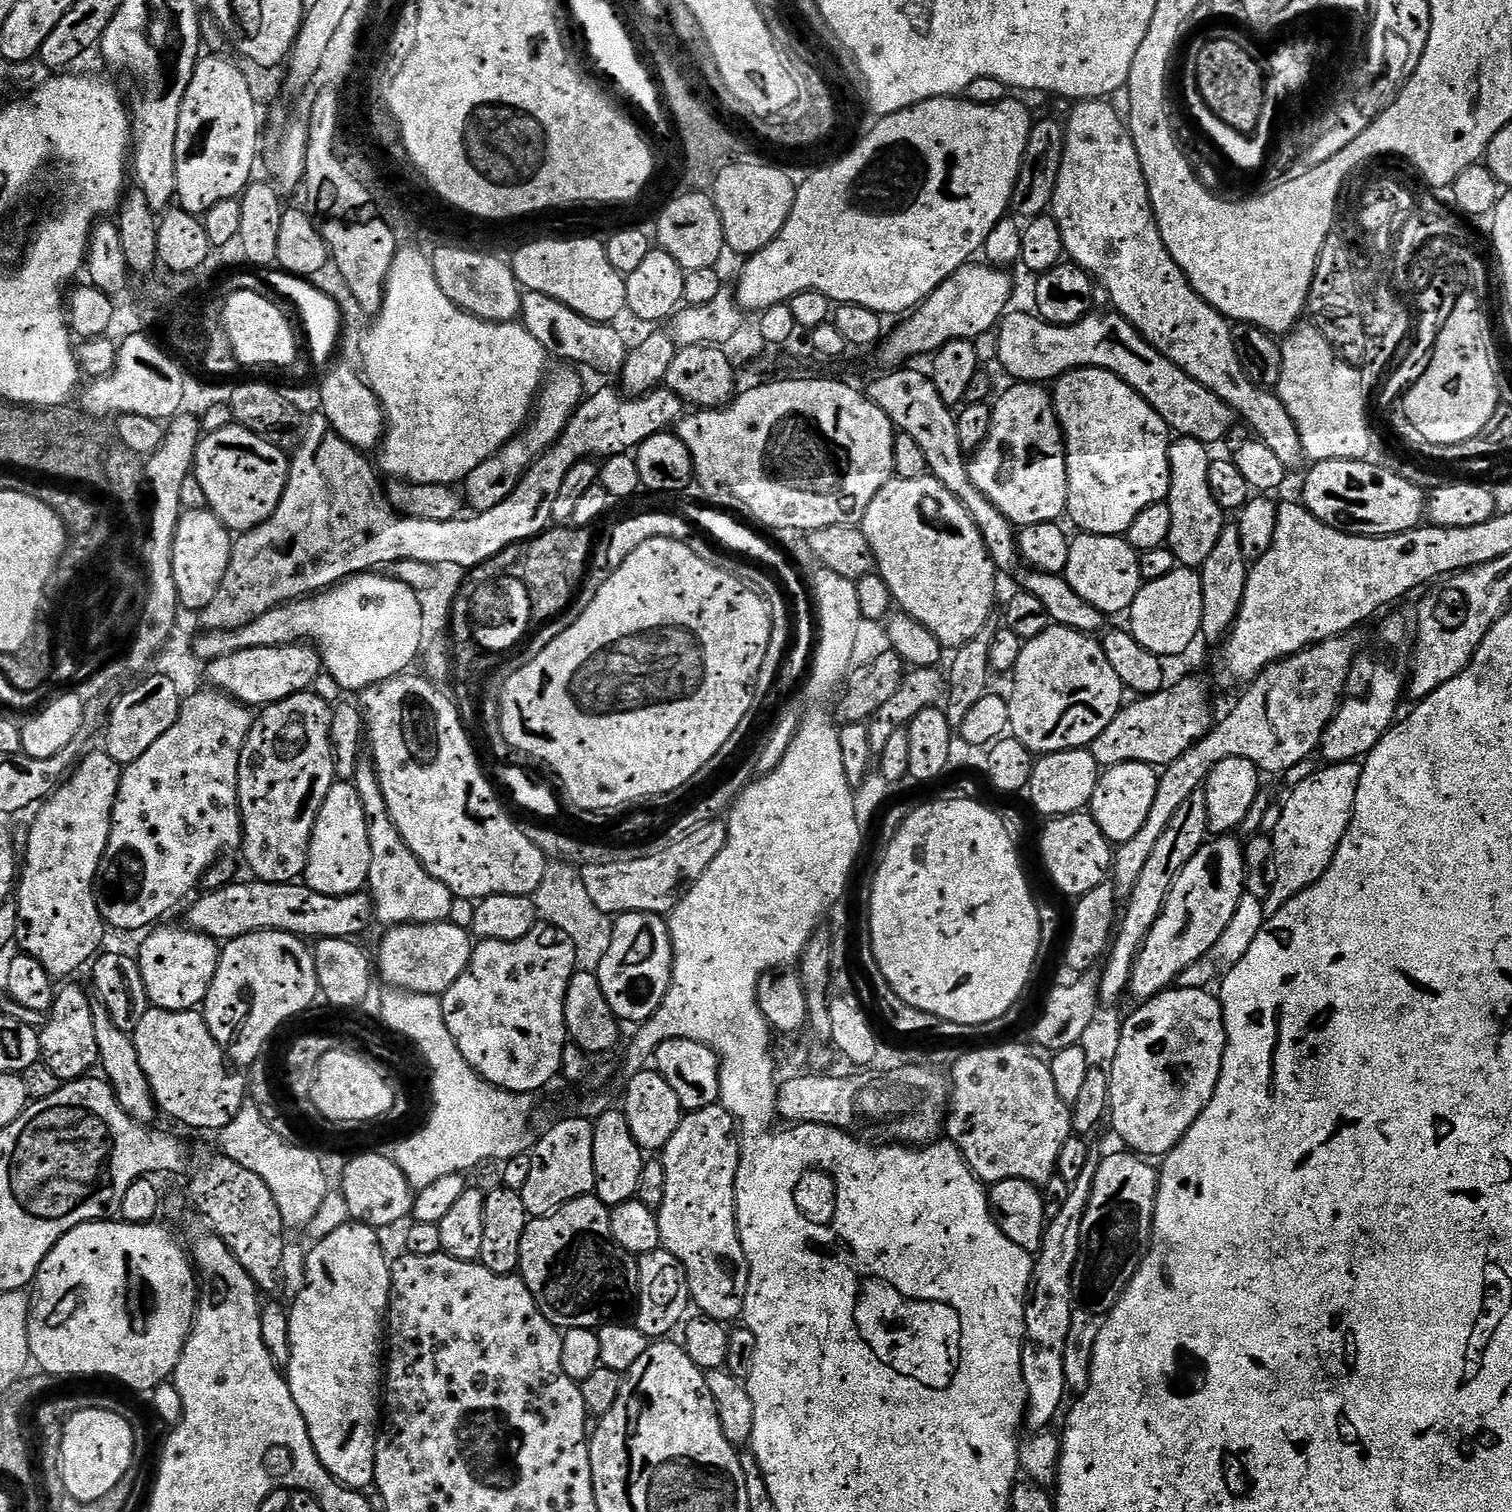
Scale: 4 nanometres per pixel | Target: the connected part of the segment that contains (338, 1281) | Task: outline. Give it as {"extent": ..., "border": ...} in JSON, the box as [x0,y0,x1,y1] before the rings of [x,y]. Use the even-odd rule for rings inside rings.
{"extent":[286,1223,392,1490],"border":[[[347,1223],[326,1233],[307,1253],[304,1289],[291,1301],[288,1314],[292,1357],[286,1366],[286,1379],[322,1466],[339,1484],[368,1490],[376,1479],[376,1438],[382,1428],[382,1341],[392,1270],[380,1245],[381,1233],[371,1224]]]}

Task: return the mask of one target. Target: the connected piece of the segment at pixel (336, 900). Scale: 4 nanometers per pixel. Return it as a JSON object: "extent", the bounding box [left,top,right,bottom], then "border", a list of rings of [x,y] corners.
{"extent":[187,882,374,942],"border":[[[229,882],[222,888],[205,891],[201,900],[191,901],[187,923],[197,932],[212,937],[217,942],[236,940],[251,932],[289,932],[301,938],[349,938],[359,937],[359,932],[374,924],[374,905],[367,891],[361,890],[349,896],[327,896],[313,892],[303,882],[291,884],[235,884]]]}

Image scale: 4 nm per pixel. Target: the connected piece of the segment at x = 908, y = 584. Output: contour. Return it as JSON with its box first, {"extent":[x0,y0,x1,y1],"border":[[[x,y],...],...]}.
{"extent":[858,474,998,650],"border":[[[931,474],[902,480],[894,478],[870,502],[858,525],[868,543],[871,559],[878,567],[878,575],[891,592],[891,599],[903,611],[915,618],[945,649],[955,650],[968,644],[988,620],[993,619],[992,603],[996,600],[998,569],[992,559],[980,527],[966,510],[966,506]]]}

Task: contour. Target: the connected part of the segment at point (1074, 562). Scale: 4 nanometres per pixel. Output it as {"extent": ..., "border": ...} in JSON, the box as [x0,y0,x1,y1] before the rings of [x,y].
{"extent":[1062,534,1142,614],"border":[[[1080,534],[1077,537],[1077,540],[1075,537],[1068,546],[1068,561],[1062,573],[1064,579],[1098,611],[1105,614],[1127,613],[1142,587],[1138,553],[1128,545],[1124,536]]]}

